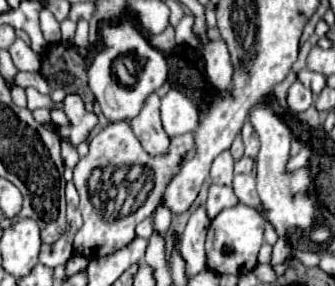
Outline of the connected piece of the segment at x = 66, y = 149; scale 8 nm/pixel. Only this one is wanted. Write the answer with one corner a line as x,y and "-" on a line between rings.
62,142
62,160
68,168
74,168
78,164
78,152
74,146
70,146
68,142

